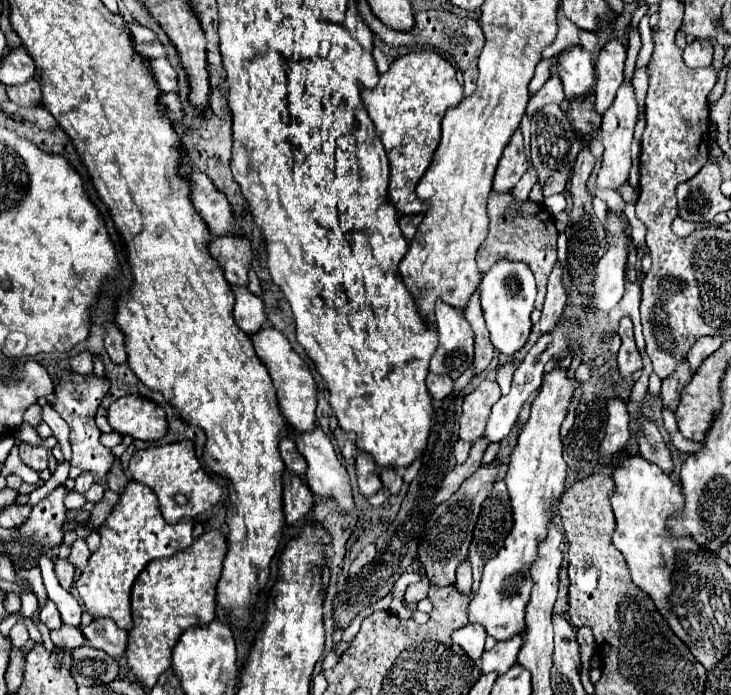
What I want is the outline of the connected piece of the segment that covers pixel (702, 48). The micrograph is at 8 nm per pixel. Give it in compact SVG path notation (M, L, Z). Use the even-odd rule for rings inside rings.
M693 40L683 50L683 60L689 68L705 68L711 66L713 60L713 46L707 40Z

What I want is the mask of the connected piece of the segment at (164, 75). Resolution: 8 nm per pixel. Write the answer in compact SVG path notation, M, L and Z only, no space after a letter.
M167 58L147 60L147 64L153 68L153 72L155 72L155 76L157 76L157 86L161 88L161 92L177 92L177 90L179 90L177 72L175 72L175 68L169 64Z

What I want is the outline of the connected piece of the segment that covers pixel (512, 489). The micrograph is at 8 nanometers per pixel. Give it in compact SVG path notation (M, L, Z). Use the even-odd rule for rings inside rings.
M555 368L551 374L545 374L541 392L531 404L531 416L511 452L505 484L511 498L513 528L499 552L485 564L479 592L469 604L469 622L481 624L495 640L509 640L525 628L525 608L533 590L531 566L537 562L539 544L547 538L555 506L565 490L567 462L563 460L559 428L567 414L573 390L575 386L565 370Z

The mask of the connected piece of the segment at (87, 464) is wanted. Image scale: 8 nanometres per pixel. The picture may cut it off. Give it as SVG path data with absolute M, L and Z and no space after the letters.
M45 360L43 364L47 366L47 370L49 370L51 376L57 374L57 378L59 378L59 384L55 384L57 402L53 404L53 408L63 416L63 420L71 428L71 436L69 436L69 442L71 442L71 448L73 448L71 466L77 466L81 470L93 472L95 480L107 480L107 476L109 476L109 472L111 472L111 468L115 464L115 456L113 456L111 448L105 448L99 442L101 432L95 428L93 416L95 416L95 412L97 412L103 396L109 390L109 382L105 378L97 378L93 374L87 374L87 376L73 374L67 368L61 368L55 360Z

